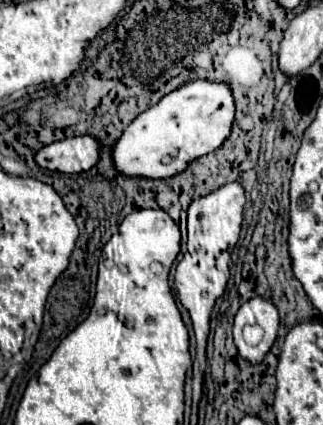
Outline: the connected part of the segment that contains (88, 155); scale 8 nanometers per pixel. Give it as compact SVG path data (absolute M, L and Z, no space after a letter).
M71 137L45 145L35 153L35 163L43 169L59 173L83 173L89 171L99 159L99 141L95 137Z

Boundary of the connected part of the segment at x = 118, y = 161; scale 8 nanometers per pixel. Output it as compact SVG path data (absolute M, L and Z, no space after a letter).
M201 79L189 81L127 125L123 137L119 137L115 149L111 149L113 165L127 177L167 179L183 173L193 159L221 147L221 143L229 137L233 115L233 95L225 83Z

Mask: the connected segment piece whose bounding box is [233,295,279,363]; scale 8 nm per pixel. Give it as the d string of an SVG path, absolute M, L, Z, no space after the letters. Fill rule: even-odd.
M257 295L257 297L249 299L247 303L243 303L235 315L235 325L233 325L233 339L239 349L239 355L249 359L251 363L263 361L265 353L271 349L271 345L277 337L277 329L279 329L279 313L277 313L277 307L273 301L267 301ZM251 323L259 323L265 331L265 335L257 347L247 347L241 337L243 325L251 325Z

